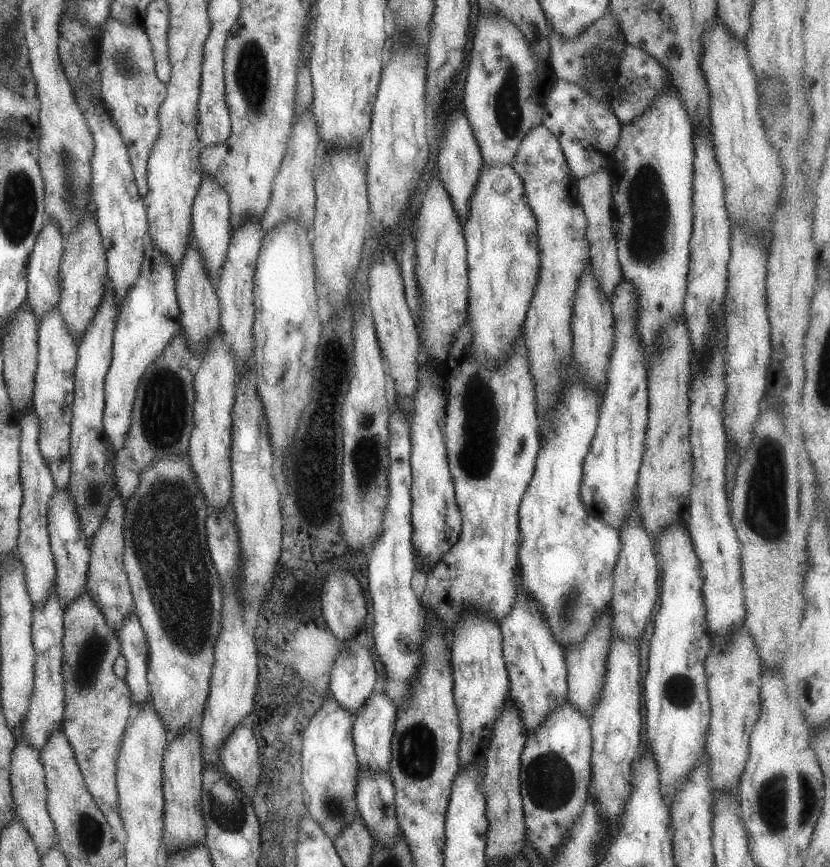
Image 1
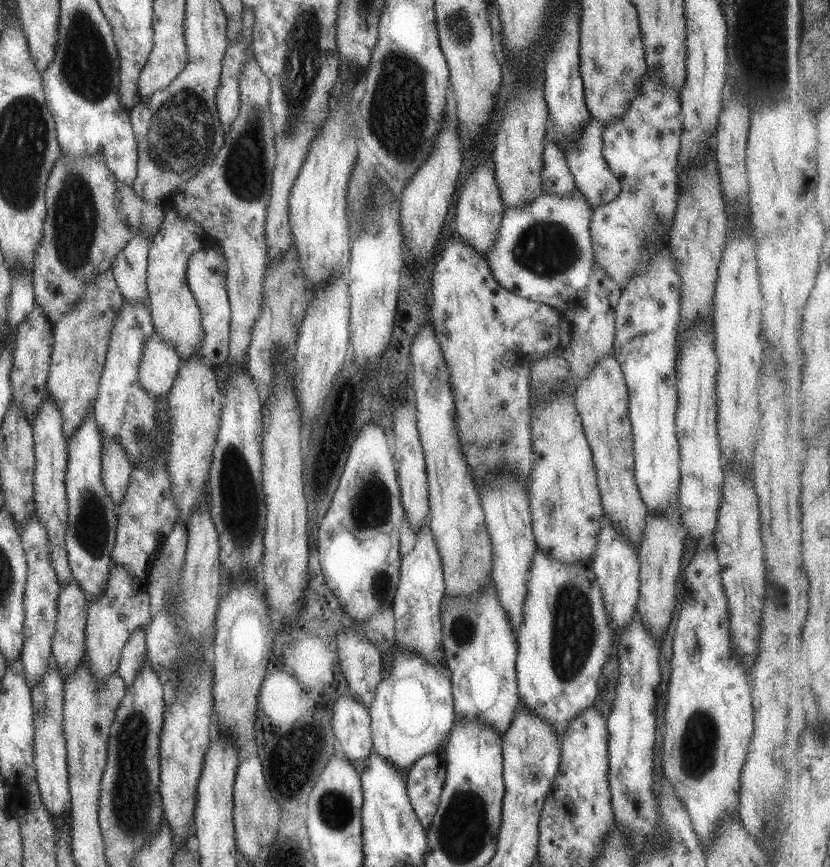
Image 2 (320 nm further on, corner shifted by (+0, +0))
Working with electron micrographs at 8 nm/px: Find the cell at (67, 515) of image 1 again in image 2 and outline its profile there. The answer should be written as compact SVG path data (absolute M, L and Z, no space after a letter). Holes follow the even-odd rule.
M72 578L69 583L60 585L50 647L63 682L79 666L84 656L87 605L84 592Z

